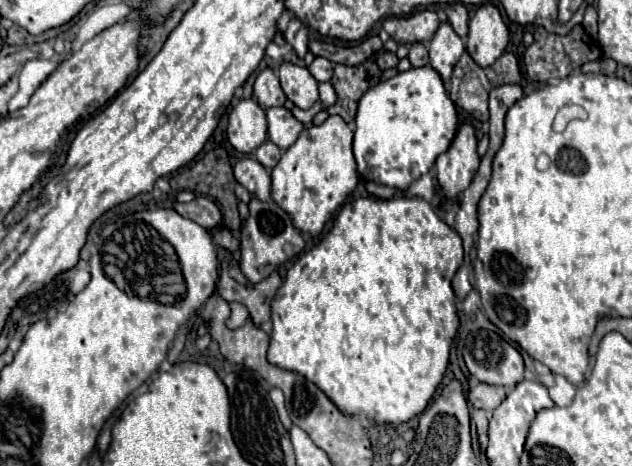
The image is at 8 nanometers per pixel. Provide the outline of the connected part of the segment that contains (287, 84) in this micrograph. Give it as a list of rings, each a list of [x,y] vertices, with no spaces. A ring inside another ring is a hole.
[[[284,62],[278,68],[278,80],[286,98],[294,102],[294,106],[308,110],[318,100],[318,82],[308,68]]]

